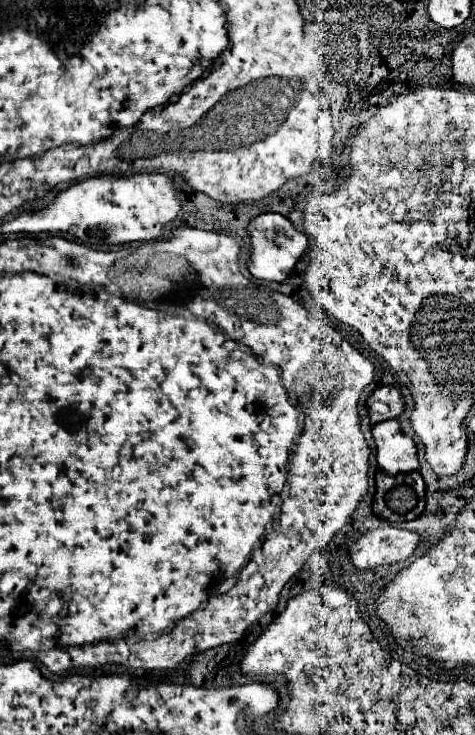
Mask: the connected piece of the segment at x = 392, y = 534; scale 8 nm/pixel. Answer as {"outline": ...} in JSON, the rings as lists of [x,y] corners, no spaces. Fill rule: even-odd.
{"outline":[[[392,525],[378,527],[350,545],[350,559],[358,569],[376,569],[406,561],[422,543],[420,535]]]}

